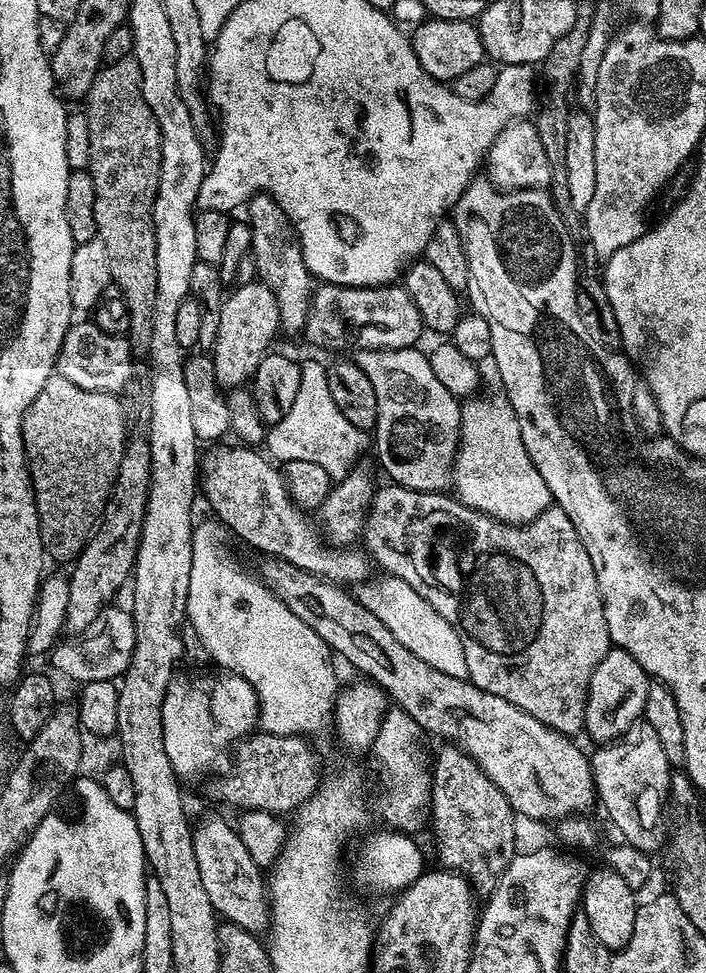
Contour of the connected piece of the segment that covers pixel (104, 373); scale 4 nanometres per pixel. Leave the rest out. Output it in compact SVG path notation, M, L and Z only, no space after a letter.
M78 320L67 330L55 369L57 375L83 389L120 394L132 378L132 356L134 357L134 349L127 337L106 334L98 328L95 321Z

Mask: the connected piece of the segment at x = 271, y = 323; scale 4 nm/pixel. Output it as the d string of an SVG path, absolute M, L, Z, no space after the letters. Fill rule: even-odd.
M262 283L242 284L227 293L222 314L218 318L216 344L210 349L214 374L220 387L231 390L247 385L258 370L262 358L273 347L272 339L281 331L278 302ZM272 344L272 345L271 345Z

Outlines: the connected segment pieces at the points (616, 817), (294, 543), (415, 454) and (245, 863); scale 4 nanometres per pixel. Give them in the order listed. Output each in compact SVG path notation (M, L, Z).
M644 726L639 732L640 737L625 752L620 752L621 745L616 742L597 747L596 753L591 753L590 763L599 803L604 803L609 818L624 835L621 837L638 850L652 854L660 844L660 819L666 816L666 805L670 800L668 787L672 784L673 769L654 730Z
M228 442L209 447L212 449L198 460L202 496L204 492L209 506L216 511L215 519L221 525L224 523L250 547L266 552L267 557L290 562L315 576L323 576L333 584L356 586L369 579L369 557L363 551L341 550L325 543L317 525L313 521L312 525L304 509L298 508L288 496L281 469L267 455L259 456L256 453L259 451L252 446L231 448L224 443Z
M415 347L402 349L381 349L380 351L360 350L355 353L354 359L356 365L362 370L362 374L366 374L370 378L370 383L374 386L374 394L378 394L378 418L374 435L376 435L376 456L380 459L380 464L384 467L387 478L393 484L401 484L403 488L410 490L418 490L419 492L441 492L449 487L452 479L452 461L456 458L456 449L460 442L460 418L462 415L462 404L457 397L450 394L450 390L446 390L446 386L442 386L442 382L438 382L438 374L434 374L434 370L430 370L430 362L427 355L422 351L418 352Z
M204 816L200 821L195 821L192 838L202 884L215 911L227 923L237 924L248 932L263 933L270 924L266 876L254 858L250 858L250 850L242 846L239 831L233 825L231 828L220 816Z

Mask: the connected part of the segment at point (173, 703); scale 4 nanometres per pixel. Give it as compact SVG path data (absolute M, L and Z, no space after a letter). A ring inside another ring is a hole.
M228 674L220 675L224 676L218 677L217 680L212 676L188 676L185 680L173 678L168 684L168 696L162 702L158 727L160 738L166 745L168 760L176 769L177 777L198 775L200 768L208 768L215 762L216 752L224 752L228 747L229 751L237 741L243 740L249 735L250 730L257 727L258 705L255 690L249 688L244 680Z

